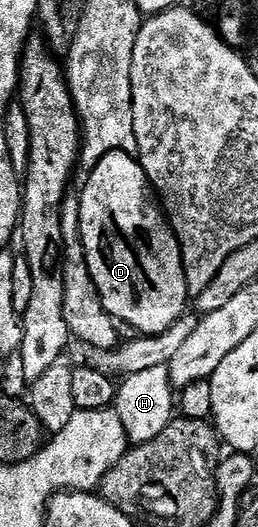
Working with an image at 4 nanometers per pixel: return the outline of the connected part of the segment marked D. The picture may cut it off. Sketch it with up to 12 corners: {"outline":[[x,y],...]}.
{"outline":[[133,156],[82,190],[108,314],[159,333],[190,296],[180,244]]}

